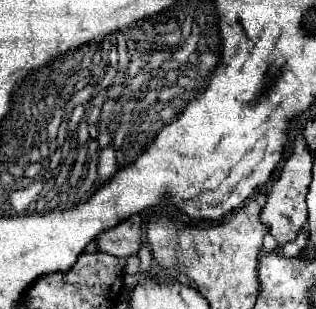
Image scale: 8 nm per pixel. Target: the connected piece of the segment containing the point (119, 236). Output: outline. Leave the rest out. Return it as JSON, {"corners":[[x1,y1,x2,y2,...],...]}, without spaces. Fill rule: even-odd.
{"corners":[[132,215,118,223,112,229,106,229,98,235,96,245,98,251,106,251,114,257,130,257,136,255,140,249,140,215]]}

